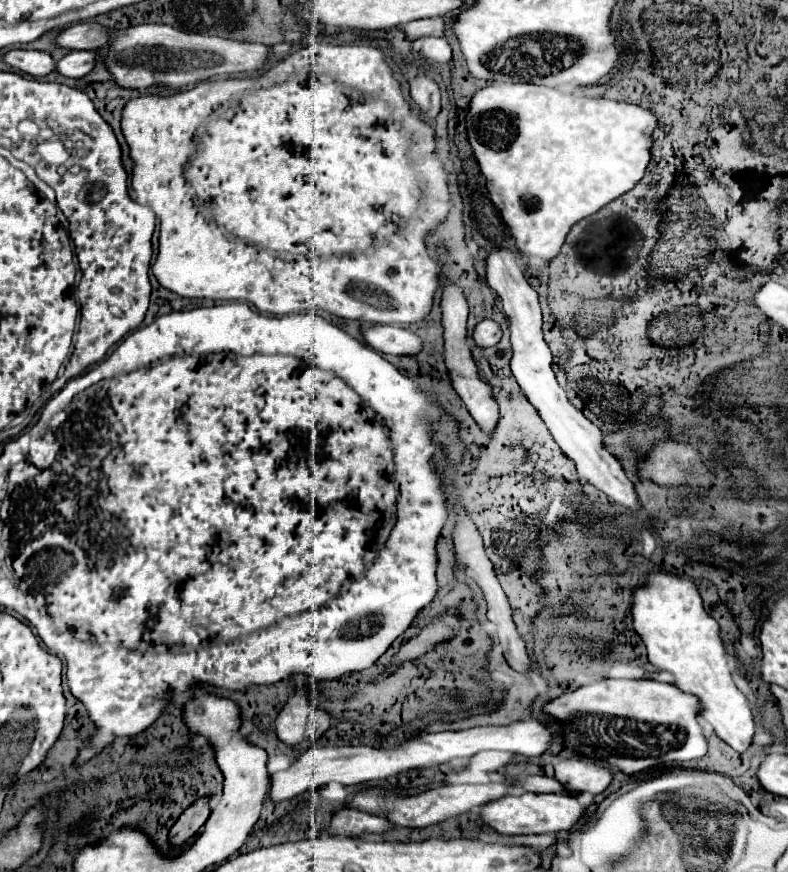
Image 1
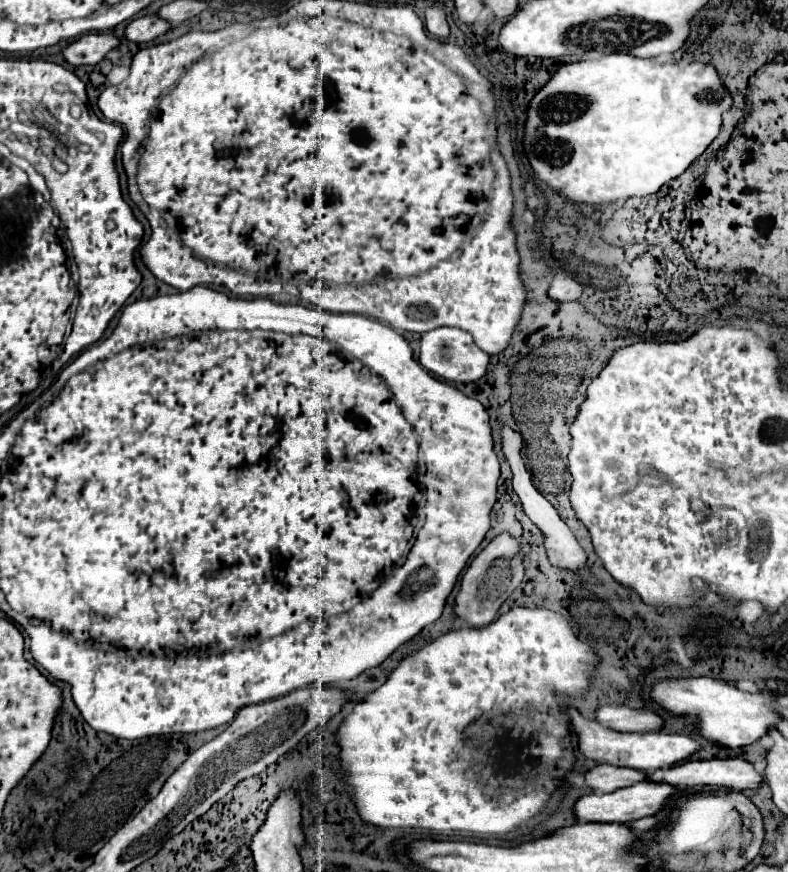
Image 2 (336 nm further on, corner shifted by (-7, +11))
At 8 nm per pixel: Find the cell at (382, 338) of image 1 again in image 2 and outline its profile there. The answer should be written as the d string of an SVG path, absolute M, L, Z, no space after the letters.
M437 327L431 331L421 333L421 341L419 341L419 363L429 369L431 373L439 375L445 381L453 381L453 383L469 383L469 381L477 381L485 375L487 363L489 363L489 355L485 351L481 351L473 337L461 329L453 329L453 327Z

